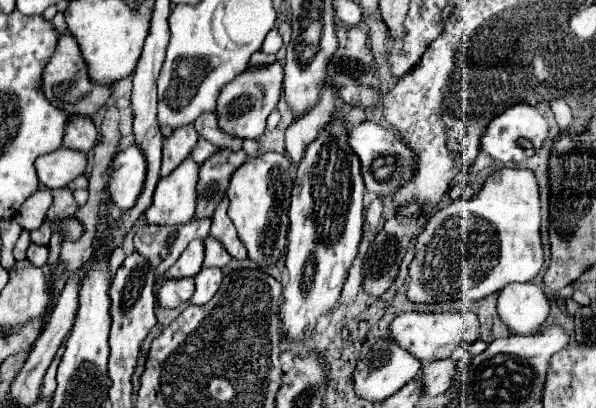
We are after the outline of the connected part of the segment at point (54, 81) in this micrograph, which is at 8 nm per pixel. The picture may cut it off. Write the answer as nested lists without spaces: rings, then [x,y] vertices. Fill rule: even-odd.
[[[62,34],[56,46],[54,56],[50,58],[50,62],[46,64],[44,70],[44,94],[46,98],[54,104],[60,106],[64,112],[68,112],[70,116],[94,116],[110,98],[114,86],[112,84],[96,84],[90,76],[88,76],[88,64],[82,58],[80,46],[76,42],[76,38],[72,34]]]

